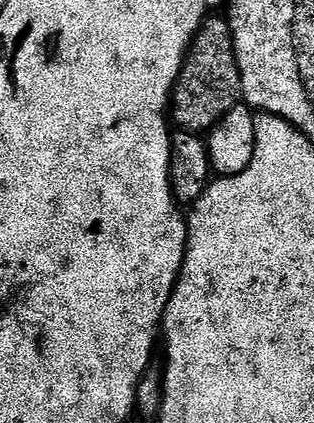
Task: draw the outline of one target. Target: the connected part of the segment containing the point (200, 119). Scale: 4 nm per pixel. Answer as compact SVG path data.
M210 16L193 38L193 44L173 87L171 118L180 129L204 135L231 112L241 98L241 73L233 47L233 33L224 17Z

